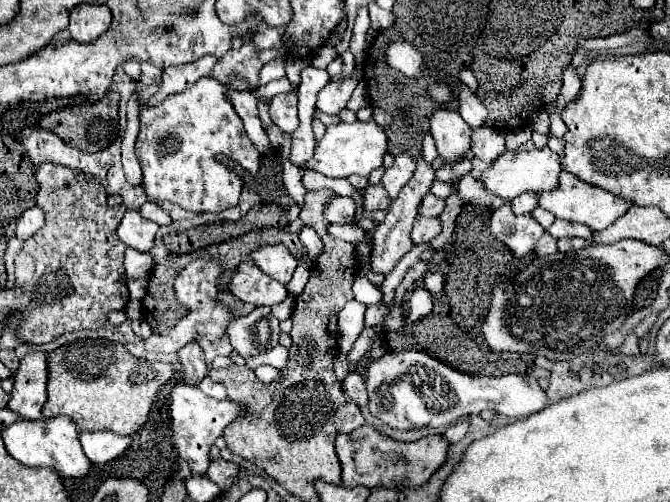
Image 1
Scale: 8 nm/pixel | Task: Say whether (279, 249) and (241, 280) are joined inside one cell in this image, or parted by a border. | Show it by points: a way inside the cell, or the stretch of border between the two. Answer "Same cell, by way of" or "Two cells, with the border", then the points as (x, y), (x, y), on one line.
Two cells, with the border (251, 261), (261, 272), (264, 272), (278, 283), (285, 285)

